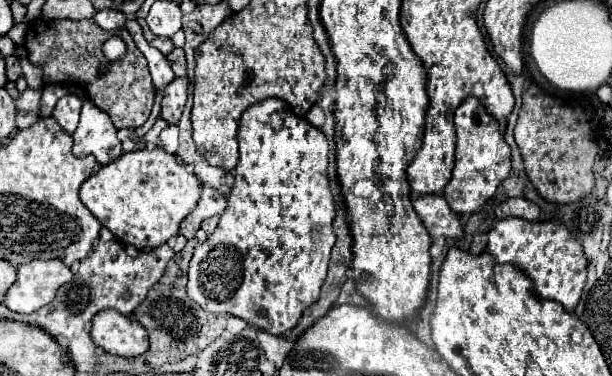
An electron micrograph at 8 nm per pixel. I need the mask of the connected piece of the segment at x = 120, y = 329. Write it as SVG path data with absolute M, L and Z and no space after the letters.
M103 310L93 318L91 338L105 352L123 358L139 356L149 348L147 330L117 310Z

